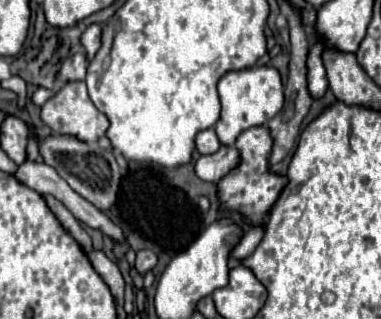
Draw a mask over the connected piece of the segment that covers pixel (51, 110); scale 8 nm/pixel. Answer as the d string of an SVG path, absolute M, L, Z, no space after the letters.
M74 81L74 83L62 85L60 91L42 105L40 117L42 117L42 121L44 121L54 133L72 135L72 137L76 137L76 139L80 139L80 141L84 141L84 143L98 143L98 139L100 139L100 137L106 133L106 129L110 127L108 117L102 115L102 113L94 107L94 103L90 101L84 81Z

